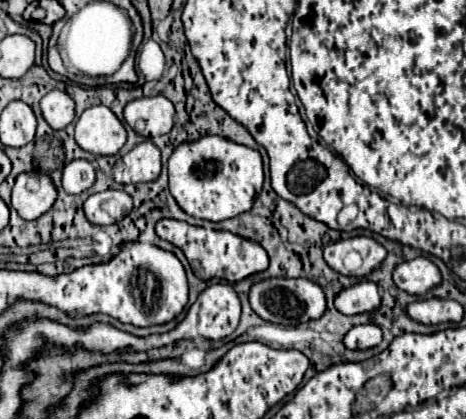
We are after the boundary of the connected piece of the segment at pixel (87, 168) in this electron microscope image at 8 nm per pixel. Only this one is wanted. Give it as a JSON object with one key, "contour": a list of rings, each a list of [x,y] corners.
{"contour":[[[73,159],[63,169],[63,189],[79,195],[95,183],[95,167],[87,159]]]}

